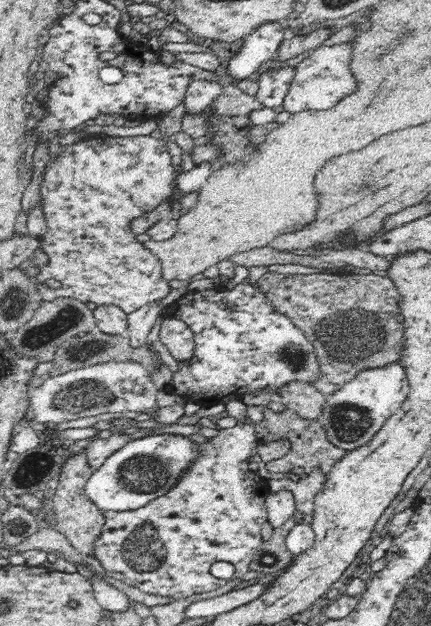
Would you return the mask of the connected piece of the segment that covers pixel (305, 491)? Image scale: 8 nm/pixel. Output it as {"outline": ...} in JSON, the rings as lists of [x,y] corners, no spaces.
{"outline":[[[314,467],[303,480],[292,480],[288,477],[281,479],[269,479],[267,481],[271,493],[284,491],[287,489],[292,492],[295,501],[296,513],[298,516],[309,514],[314,509],[315,497],[322,489],[327,476],[321,472],[320,467]]]}

